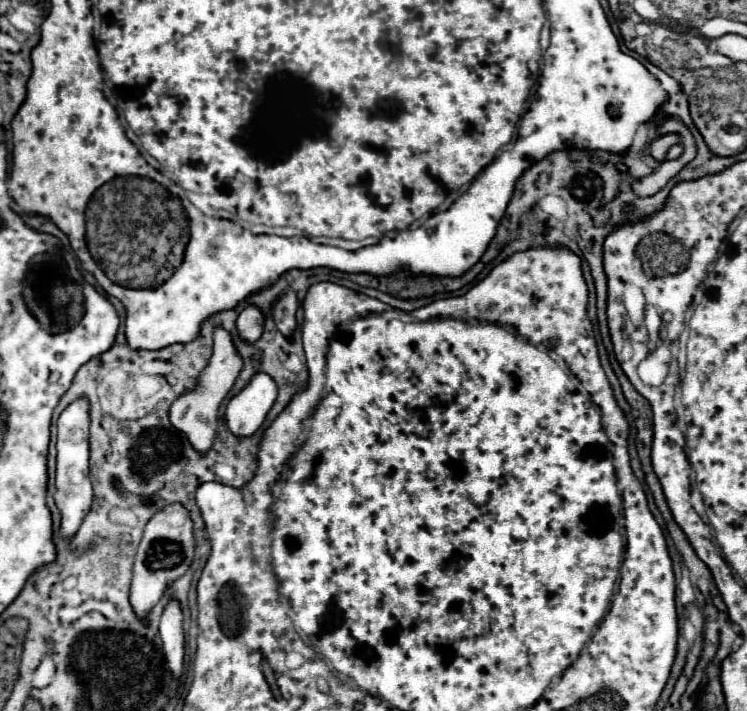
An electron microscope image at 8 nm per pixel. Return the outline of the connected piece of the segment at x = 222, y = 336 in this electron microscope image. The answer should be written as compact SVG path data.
M218 327L214 331L214 355L212 355L208 367L204 369L204 373L200 375L202 389L184 393L170 407L170 423L188 437L190 445L200 455L206 455L212 449L212 443L216 439L216 429L218 429L218 407L220 407L222 399L226 397L226 393L232 389L240 369L242 369L242 359L234 349L230 333Z

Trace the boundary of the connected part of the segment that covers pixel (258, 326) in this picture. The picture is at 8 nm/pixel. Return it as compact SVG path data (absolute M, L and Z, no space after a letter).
M250 305L238 315L236 327L238 327L238 335L240 335L242 341L256 343L262 337L262 331L264 331L264 315L260 313L258 307Z

